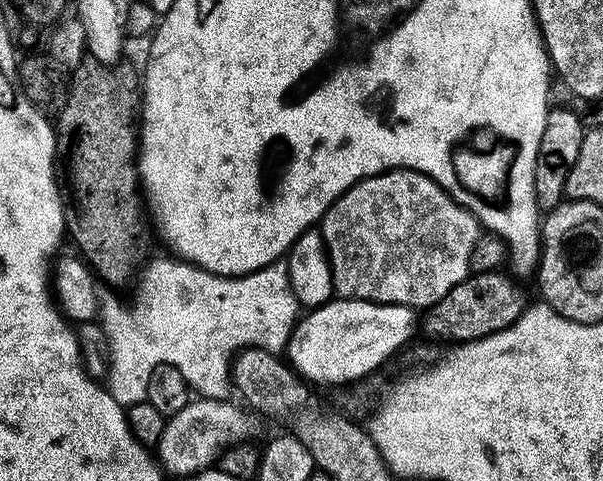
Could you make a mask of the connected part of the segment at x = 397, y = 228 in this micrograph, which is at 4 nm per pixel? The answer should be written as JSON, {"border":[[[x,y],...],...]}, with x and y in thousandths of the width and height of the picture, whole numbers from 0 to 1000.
{"border":[[[668,351],[635,356],[625,364],[615,364],[605,372],[597,372],[580,393],[574,393],[574,401],[567,401],[567,410],[561,410],[554,418],[554,426],[547,426],[547,435],[527,466],[527,478],[537,491],[537,507],[544,520],[544,541],[551,561],[551,603],[562,620],[605,622],[607,628],[620,630],[652,630],[685,642],[716,638],[726,626],[733,626],[733,617],[740,617],[740,609],[746,609],[753,601],[753,593],[760,593],[766,582],[776,578],[783,563],[786,509],[799,484],[796,462],[768,426],[743,407],[711,364],[701,364],[697,356]]]}

